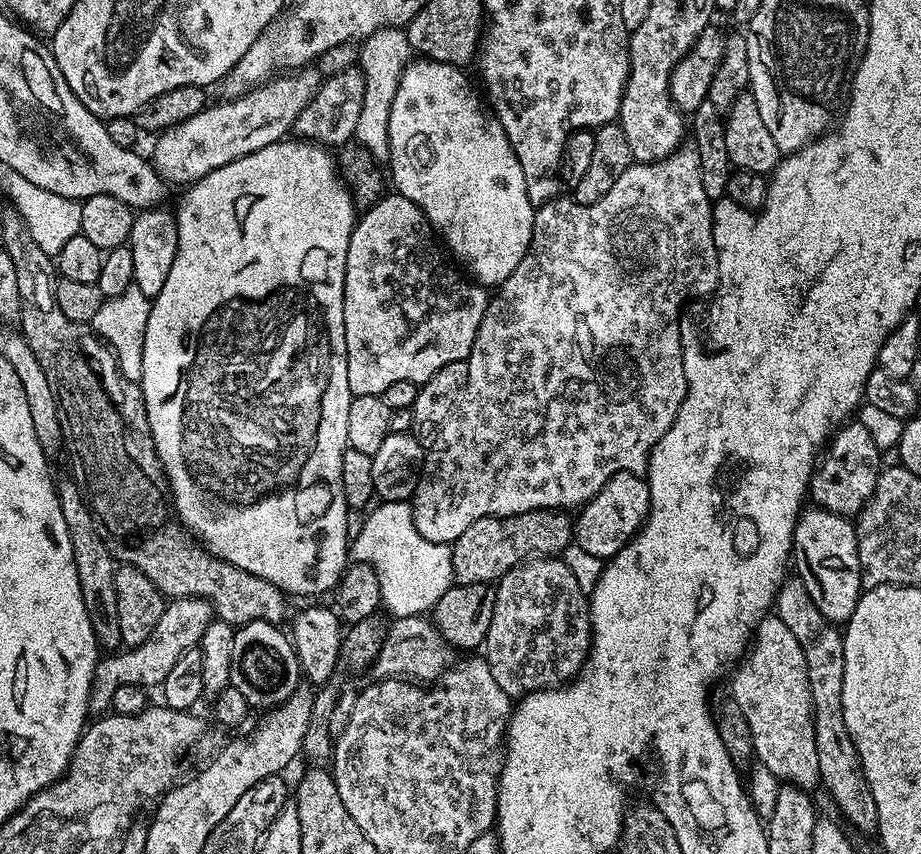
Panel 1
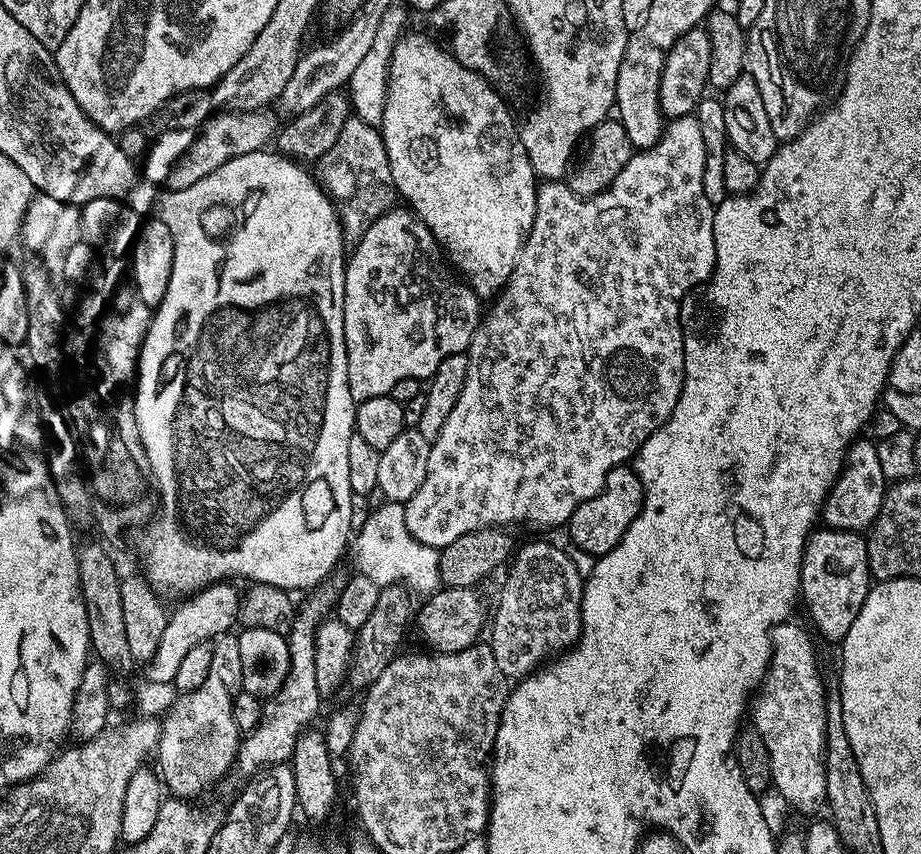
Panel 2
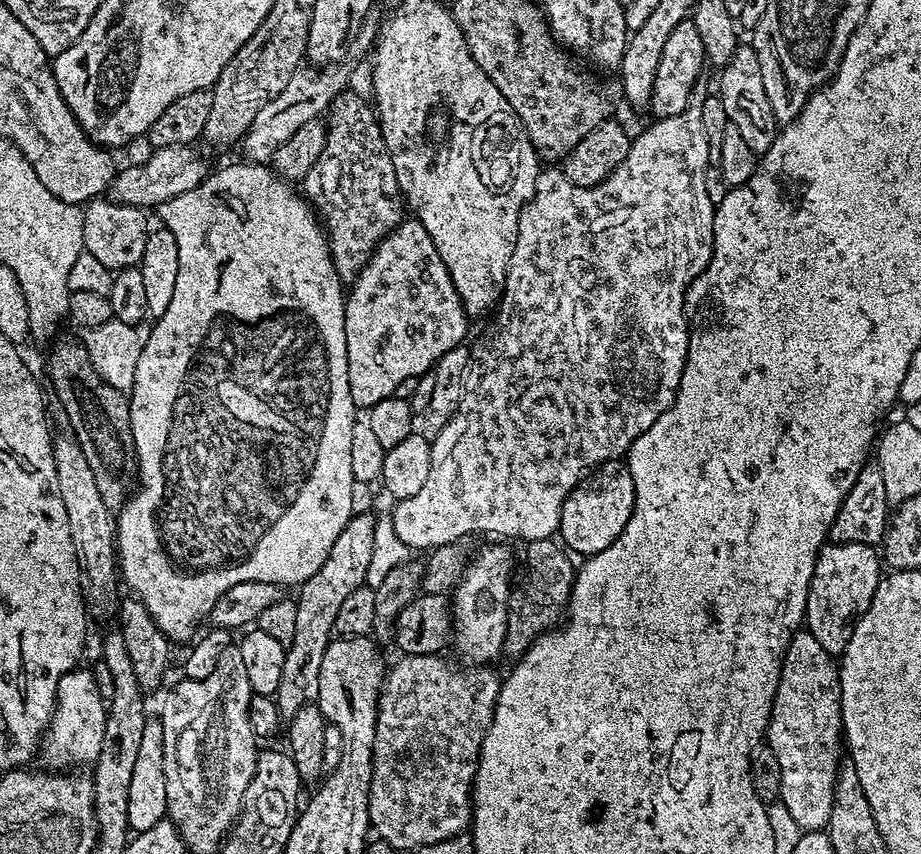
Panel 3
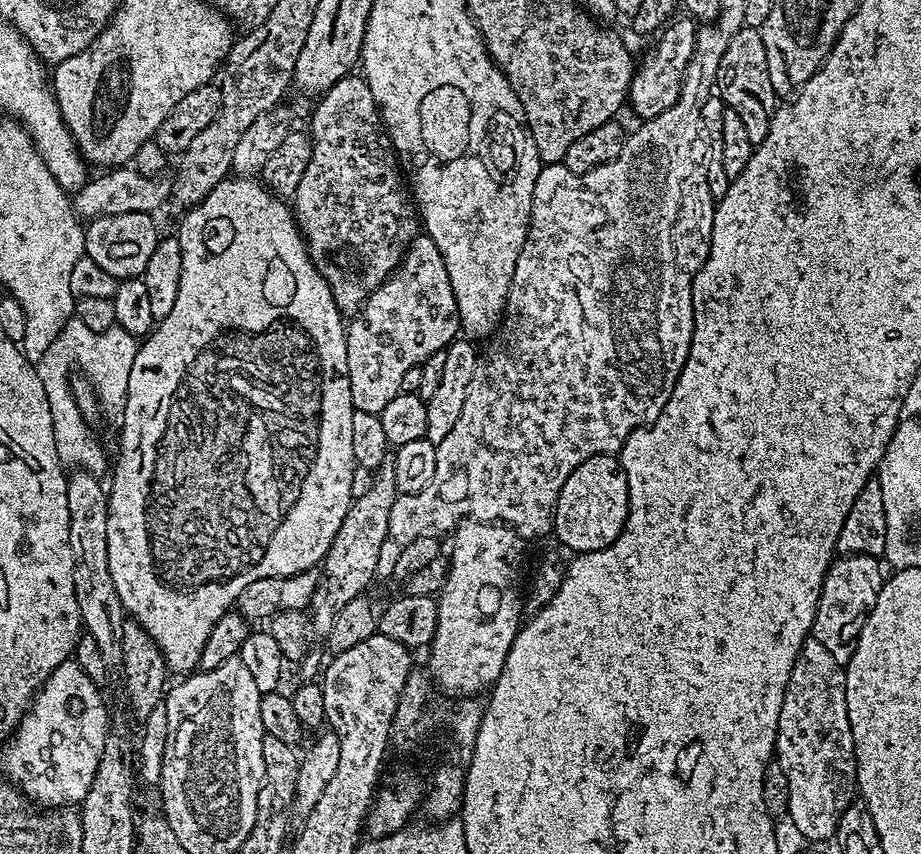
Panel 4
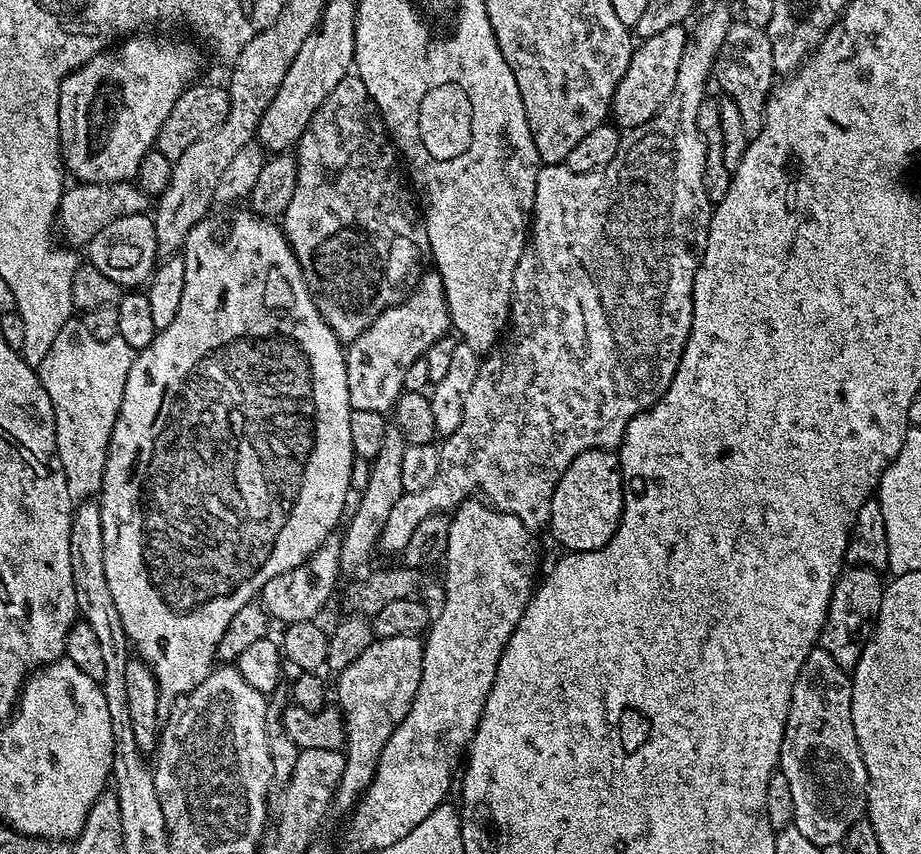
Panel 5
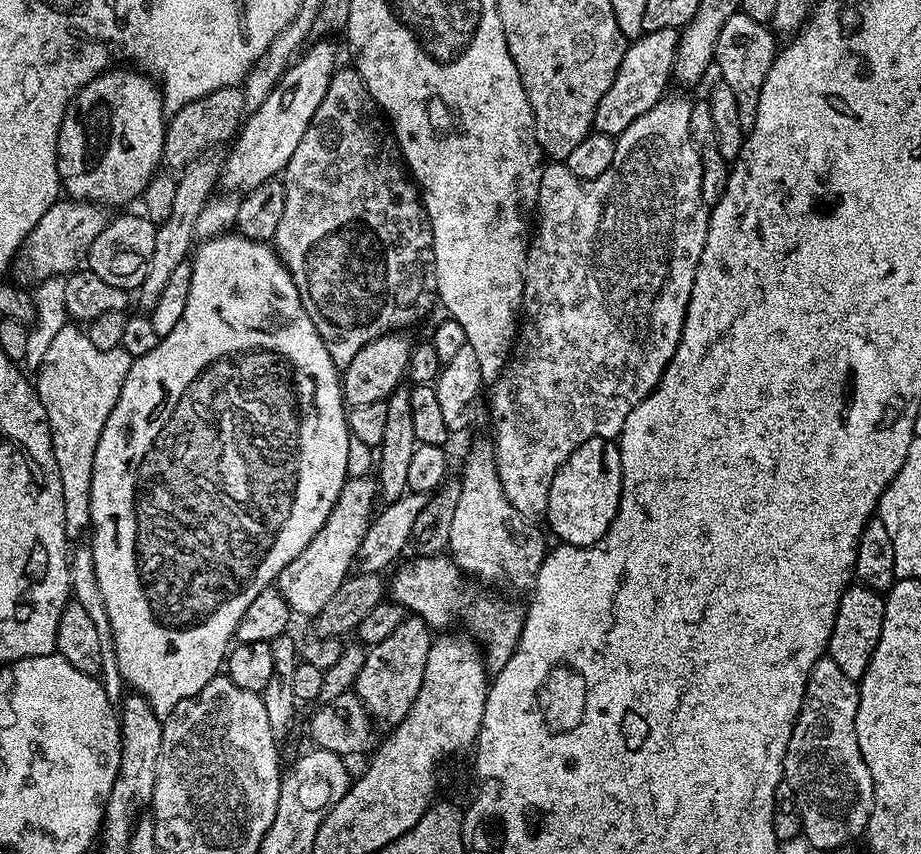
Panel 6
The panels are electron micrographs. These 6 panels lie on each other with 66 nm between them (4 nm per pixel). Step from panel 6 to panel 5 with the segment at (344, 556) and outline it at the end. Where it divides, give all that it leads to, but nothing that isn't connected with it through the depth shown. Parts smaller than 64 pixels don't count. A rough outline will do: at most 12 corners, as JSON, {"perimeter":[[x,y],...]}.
{"perimeter":[[340,540],[270,578],[258,600],[287,626],[315,621],[342,579]]}

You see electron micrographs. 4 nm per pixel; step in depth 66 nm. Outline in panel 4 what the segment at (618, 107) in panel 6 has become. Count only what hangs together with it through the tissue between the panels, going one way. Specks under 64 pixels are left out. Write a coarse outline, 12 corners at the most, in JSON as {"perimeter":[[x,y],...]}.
{"perimeter":[[684,14],[635,65],[627,103],[641,121],[678,102],[698,24]]}

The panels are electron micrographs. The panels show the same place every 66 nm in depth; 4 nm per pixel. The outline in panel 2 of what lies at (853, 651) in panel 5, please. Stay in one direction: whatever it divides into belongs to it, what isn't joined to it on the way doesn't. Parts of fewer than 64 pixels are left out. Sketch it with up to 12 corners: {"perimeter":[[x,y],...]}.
{"perimeter":[[859,532],[808,537],[800,596],[842,642],[874,579]]}

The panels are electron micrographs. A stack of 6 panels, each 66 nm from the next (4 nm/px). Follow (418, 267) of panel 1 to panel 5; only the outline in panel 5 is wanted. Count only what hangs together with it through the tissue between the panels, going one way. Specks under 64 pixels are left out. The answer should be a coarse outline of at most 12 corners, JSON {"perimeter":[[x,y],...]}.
{"perimeter":[[442,278],[411,285],[347,345],[352,410],[391,413],[449,335]]}

